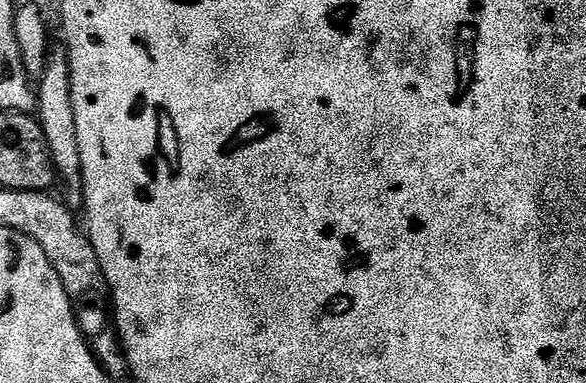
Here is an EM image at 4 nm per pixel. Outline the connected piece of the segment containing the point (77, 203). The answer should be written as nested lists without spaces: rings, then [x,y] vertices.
[[[58,44],[51,49],[46,58],[46,66],[40,72],[40,77],[36,82],[36,117],[38,123],[42,126],[44,140],[48,140],[48,148],[52,156],[54,173],[57,181],[62,186],[61,197],[65,205],[69,206],[71,211],[78,212],[83,209],[84,199],[82,197],[82,165],[80,164],[80,140],[76,140],[76,112],[72,108],[72,84],[70,83],[70,57],[66,55],[65,45]]]

